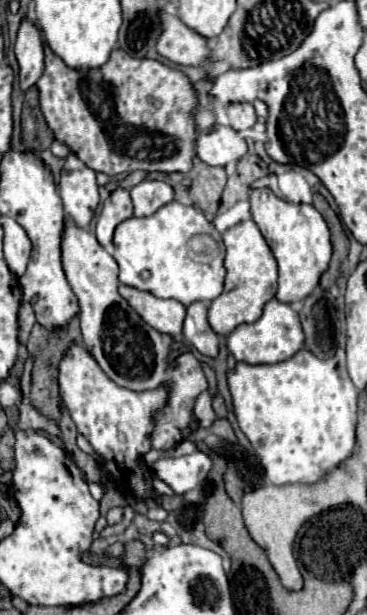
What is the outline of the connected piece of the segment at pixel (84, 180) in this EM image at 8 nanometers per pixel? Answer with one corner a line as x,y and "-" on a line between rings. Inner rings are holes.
74,153
66,157
66,163
62,169
60,197
68,217
78,227
88,227
100,201
96,173
88,169

